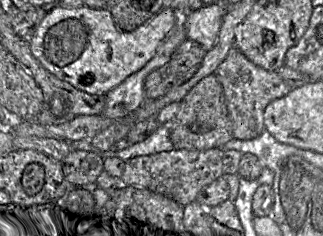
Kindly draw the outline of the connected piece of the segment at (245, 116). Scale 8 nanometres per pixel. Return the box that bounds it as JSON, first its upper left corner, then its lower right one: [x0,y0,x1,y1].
[214,47,292,140]

